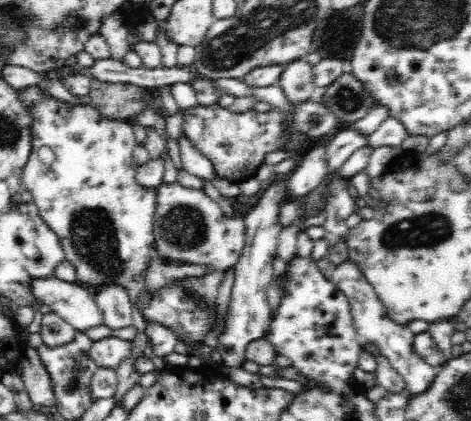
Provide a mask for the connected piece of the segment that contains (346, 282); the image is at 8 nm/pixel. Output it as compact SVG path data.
M349 258L334 267L330 280L350 302L353 324L358 337L363 341L376 344L380 354L388 358L392 368L396 369L396 372L404 379L412 396L424 393L432 385L432 381L435 381L438 368L428 365L428 362L422 360L414 352L412 345L414 345L415 333L412 333L408 326L400 325L386 315L384 304L378 299L372 284Z

